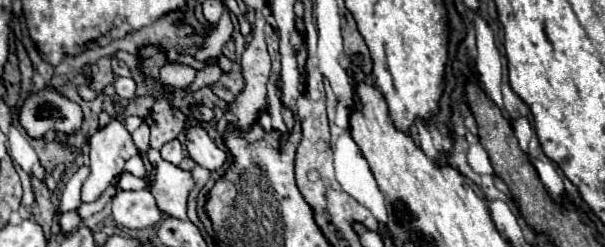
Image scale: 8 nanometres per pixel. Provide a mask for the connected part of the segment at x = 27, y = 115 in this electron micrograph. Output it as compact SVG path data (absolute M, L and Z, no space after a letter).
M54 88L30 94L20 110L20 124L32 138L62 132L72 134L82 126L82 110Z

